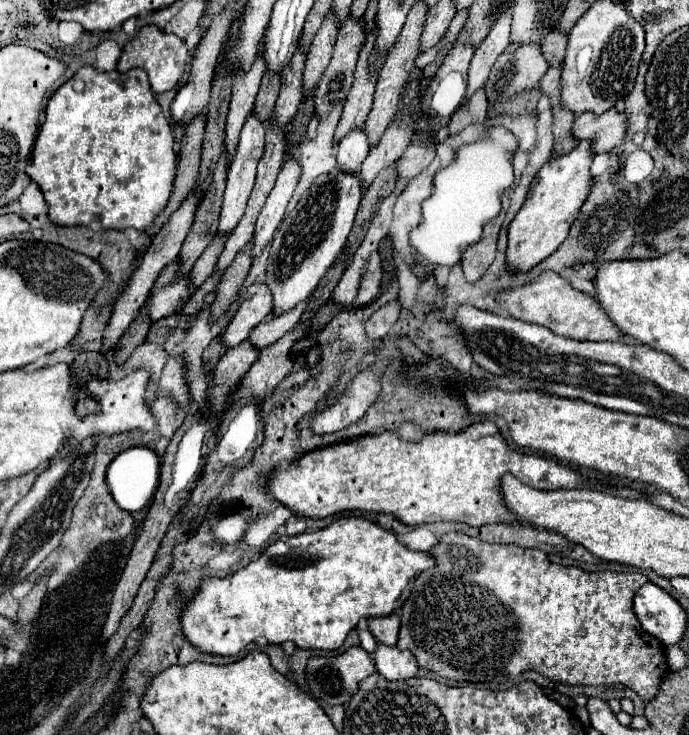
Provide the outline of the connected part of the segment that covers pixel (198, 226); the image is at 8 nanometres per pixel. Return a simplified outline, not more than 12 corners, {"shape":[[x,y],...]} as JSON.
{"shape":[[227,148],[217,160],[213,182],[197,208],[179,260],[197,262],[217,234],[227,178]]}

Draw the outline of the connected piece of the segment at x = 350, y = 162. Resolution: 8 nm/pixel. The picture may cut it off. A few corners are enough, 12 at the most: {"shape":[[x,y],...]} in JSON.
{"shape":[[357,126],[339,142],[339,170],[359,172],[369,140]]}

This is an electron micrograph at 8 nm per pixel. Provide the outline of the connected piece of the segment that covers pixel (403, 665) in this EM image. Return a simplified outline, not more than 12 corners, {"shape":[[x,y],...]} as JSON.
{"shape":[[377,642],[371,654],[387,680],[407,680],[417,674],[409,650]]}

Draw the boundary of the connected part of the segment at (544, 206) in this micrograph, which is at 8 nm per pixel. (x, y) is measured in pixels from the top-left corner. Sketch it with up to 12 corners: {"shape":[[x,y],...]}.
{"shape":[[593,144],[537,172],[509,226],[527,272],[567,238],[593,186]]}

